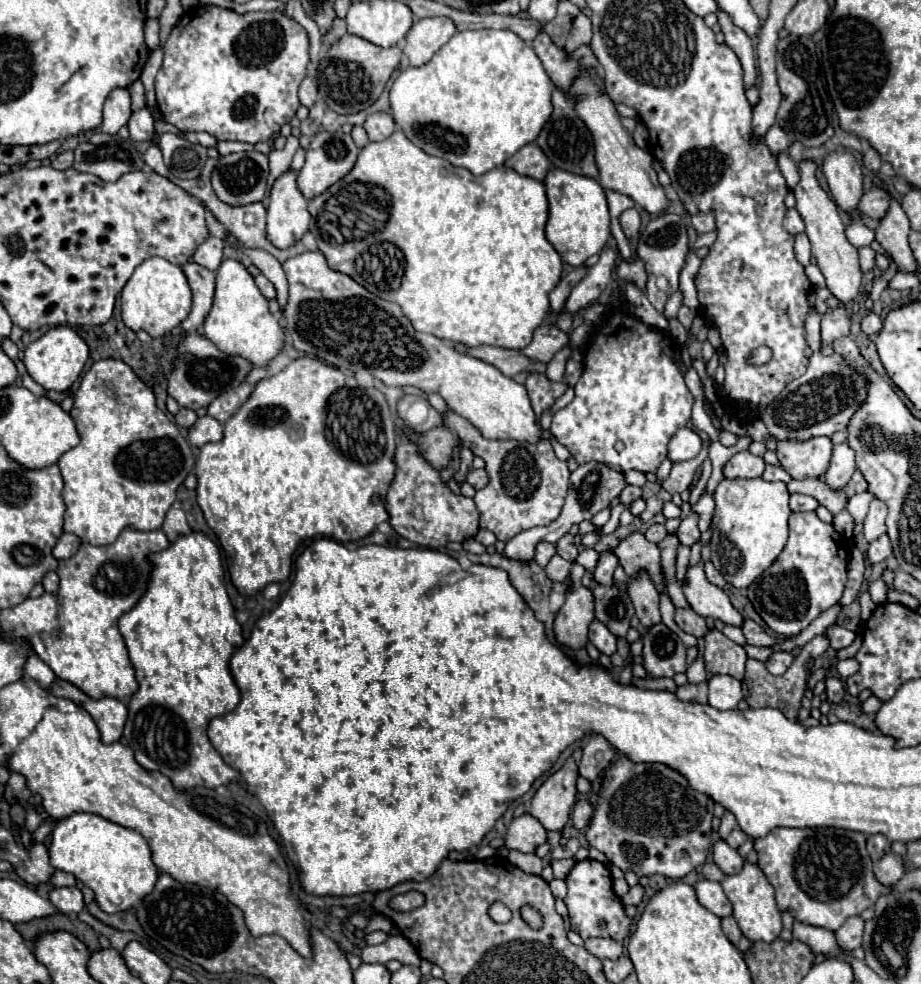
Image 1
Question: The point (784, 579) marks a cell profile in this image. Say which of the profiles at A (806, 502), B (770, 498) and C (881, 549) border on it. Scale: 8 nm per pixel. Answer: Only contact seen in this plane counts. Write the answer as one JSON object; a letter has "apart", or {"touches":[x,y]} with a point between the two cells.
{"A":{"touches":[803,511]},"B":{"touches":[778,555]},"C":"apart"}

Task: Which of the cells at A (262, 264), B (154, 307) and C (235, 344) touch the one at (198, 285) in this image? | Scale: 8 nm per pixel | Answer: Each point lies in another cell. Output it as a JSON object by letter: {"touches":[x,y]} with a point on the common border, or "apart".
{"A":"apart","B":{"touches":[191,293]},"C":{"touches":[212,301]}}

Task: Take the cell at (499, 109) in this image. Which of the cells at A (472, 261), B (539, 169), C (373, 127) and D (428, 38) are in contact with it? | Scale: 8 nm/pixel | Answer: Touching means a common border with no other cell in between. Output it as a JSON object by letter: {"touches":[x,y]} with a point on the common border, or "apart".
{"A":{"touches":[445,159]},"B":{"touches":[517,151]},"C":{"touches":[393,120]},"D":{"touches":[433,54]}}

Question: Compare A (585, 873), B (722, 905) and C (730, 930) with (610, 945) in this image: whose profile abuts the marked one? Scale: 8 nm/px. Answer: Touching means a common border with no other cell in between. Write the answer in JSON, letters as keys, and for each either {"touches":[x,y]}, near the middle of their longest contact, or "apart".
{"A":{"touches":[605,937]},"B":"apart","C":"apart"}

